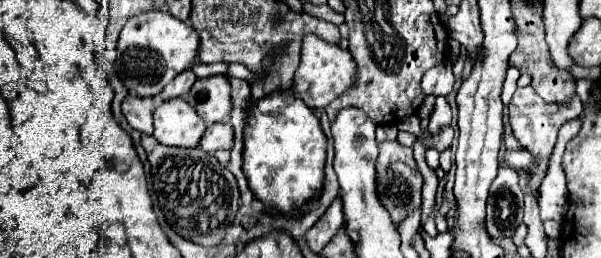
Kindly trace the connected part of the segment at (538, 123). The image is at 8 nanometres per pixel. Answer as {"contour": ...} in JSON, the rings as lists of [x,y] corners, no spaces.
{"contour":[[[523,87],[523,89],[517,89],[511,103],[509,103],[509,123],[511,123],[511,129],[513,129],[513,135],[515,139],[523,145],[523,149],[527,149],[533,157],[535,157],[535,163],[527,169],[531,179],[529,179],[529,193],[533,195],[539,195],[539,185],[547,173],[547,167],[549,167],[549,157],[553,153],[553,147],[555,147],[555,141],[557,141],[557,131],[563,123],[579,117],[579,111],[583,111],[583,103],[581,99],[575,95],[571,99],[567,99],[567,103],[559,103],[559,105],[551,105],[551,103],[545,103],[531,87]]]}

